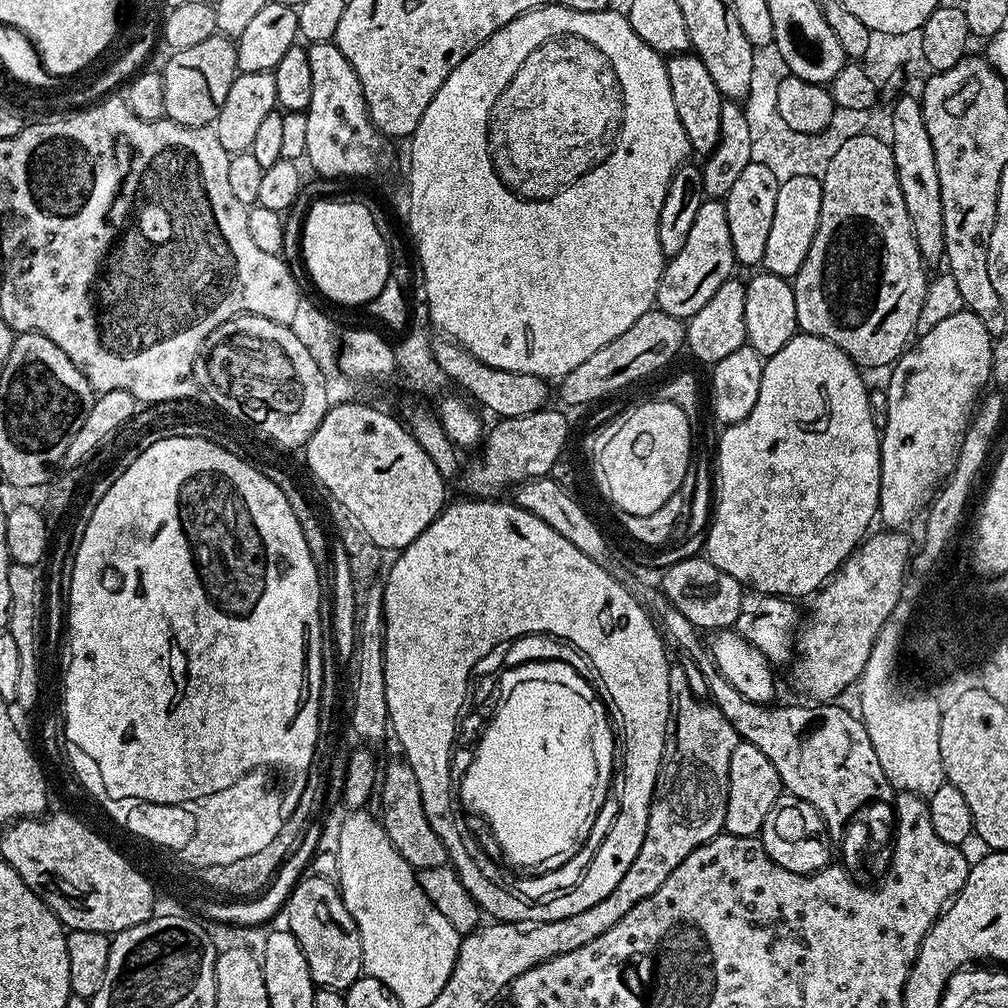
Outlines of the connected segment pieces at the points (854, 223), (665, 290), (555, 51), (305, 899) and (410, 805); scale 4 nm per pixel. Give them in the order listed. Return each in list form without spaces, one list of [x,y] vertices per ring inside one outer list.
[[[876,134],[861,135],[842,142],[820,185],[822,214],[818,218],[818,230],[814,234],[814,242],[810,242],[806,262],[802,262],[794,277],[792,289],[797,329],[830,341],[861,369],[887,369],[904,355],[913,339],[930,279],[929,273],[924,273],[926,262],[920,257],[910,214],[898,186],[891,147],[885,141],[883,144]]]
[[[701,199],[698,215],[694,217],[694,223],[690,225],[690,234],[686,237],[686,243],[683,244],[682,250],[678,250],[678,254],[674,254],[664,265],[660,285],[656,291],[656,304],[659,311],[681,318],[692,316],[698,310],[702,310],[702,306],[706,306],[706,302],[710,302],[714,290],[718,290],[718,286],[722,286],[722,282],[729,280],[733,275],[732,268],[736,267],[736,255],[734,246],[730,242],[730,222],[726,218],[724,200]]]
[[[556,32],[556,36],[548,36],[548,40],[540,40],[520,64],[516,64],[516,72],[504,80],[504,88],[492,96],[492,104],[488,104],[488,116],[484,116],[484,156],[488,156],[488,168],[492,168],[492,176],[496,176],[496,184],[516,200],[516,204],[552,204],[556,196],[564,196],[568,188],[576,188],[580,180],[588,180],[592,172],[600,172],[604,164],[608,164],[608,159],[620,152],[624,133],[624,123],[626,123],[626,103],[627,93],[624,93],[623,81],[620,80],[620,72],[616,72],[616,64],[612,64],[612,56],[604,52],[596,41],[588,40],[590,34],[583,36],[579,32]]]
[[[305,875],[296,883],[286,901],[288,912],[287,931],[298,938],[302,954],[306,954],[306,966],[310,966],[312,983],[322,988],[347,990],[364,972],[360,931],[346,910],[346,902],[339,887],[324,876]]]
[[[397,758],[383,765],[382,779],[378,784],[378,795],[382,802],[382,827],[390,838],[394,850],[406,858],[408,867],[417,870],[430,870],[430,866],[448,864],[448,851],[442,846],[442,838],[434,834],[430,822],[426,822],[426,810],[422,810],[422,794],[418,791],[418,778],[410,770],[407,760]]]

